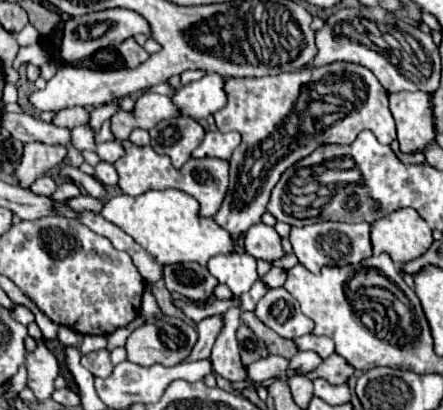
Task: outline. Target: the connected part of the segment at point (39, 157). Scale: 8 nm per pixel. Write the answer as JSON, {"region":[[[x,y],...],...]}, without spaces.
{"region":[[[26,143],[24,157],[18,167],[18,175],[22,175],[22,187],[28,189],[34,179],[48,173],[50,167],[58,167],[66,157],[64,145],[44,145],[44,143]]]}

